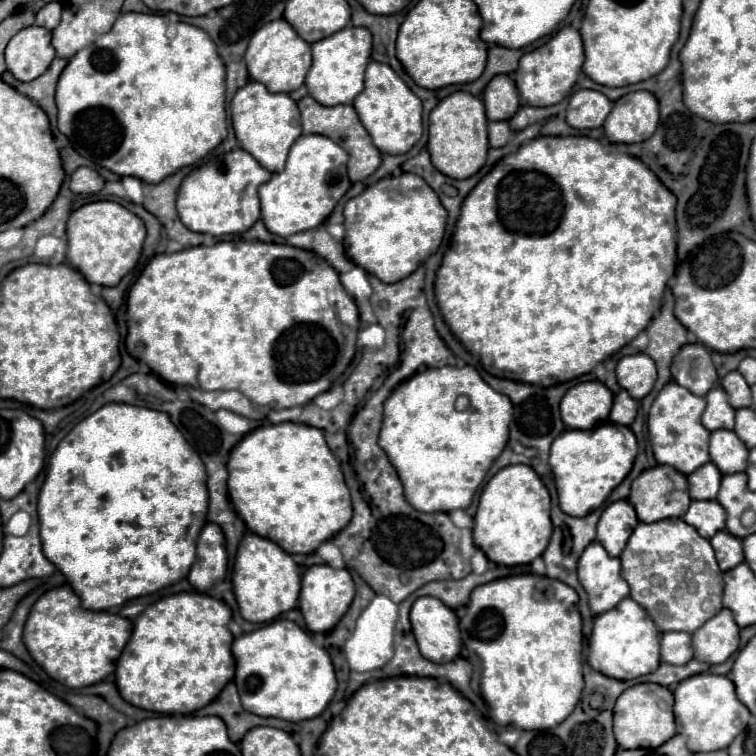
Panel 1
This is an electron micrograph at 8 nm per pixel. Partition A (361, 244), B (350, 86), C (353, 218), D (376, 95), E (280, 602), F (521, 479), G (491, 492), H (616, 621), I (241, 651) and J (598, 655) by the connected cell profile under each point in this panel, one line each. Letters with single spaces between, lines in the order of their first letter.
A C
B
D
E
F G
H J
I

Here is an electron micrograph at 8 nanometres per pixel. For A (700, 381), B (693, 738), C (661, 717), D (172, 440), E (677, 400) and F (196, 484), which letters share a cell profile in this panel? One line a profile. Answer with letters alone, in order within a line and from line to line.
A
B
C
D F
E

